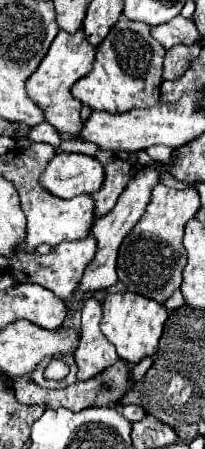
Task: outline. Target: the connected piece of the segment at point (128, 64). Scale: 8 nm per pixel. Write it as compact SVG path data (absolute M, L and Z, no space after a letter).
M121 16L107 38L95 48L93 70L73 84L71 94L81 104L111 114L155 106L159 102L163 58L165 48L151 38L151 28L143 22L131 22Z

